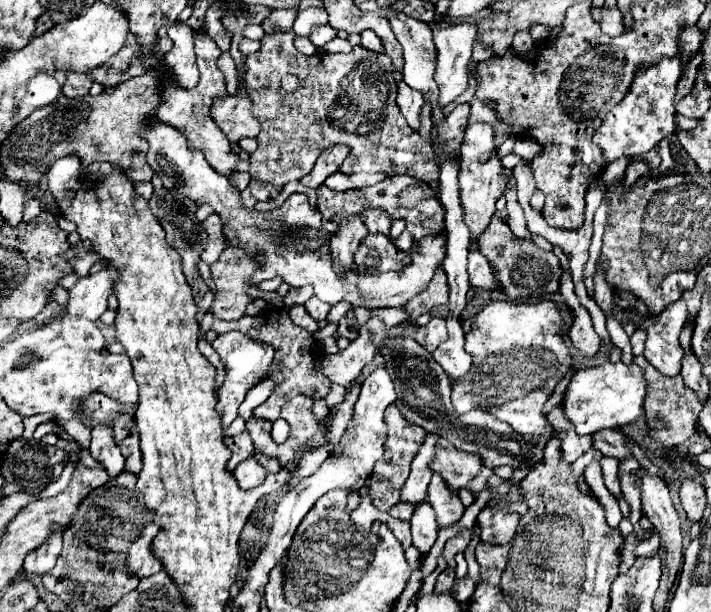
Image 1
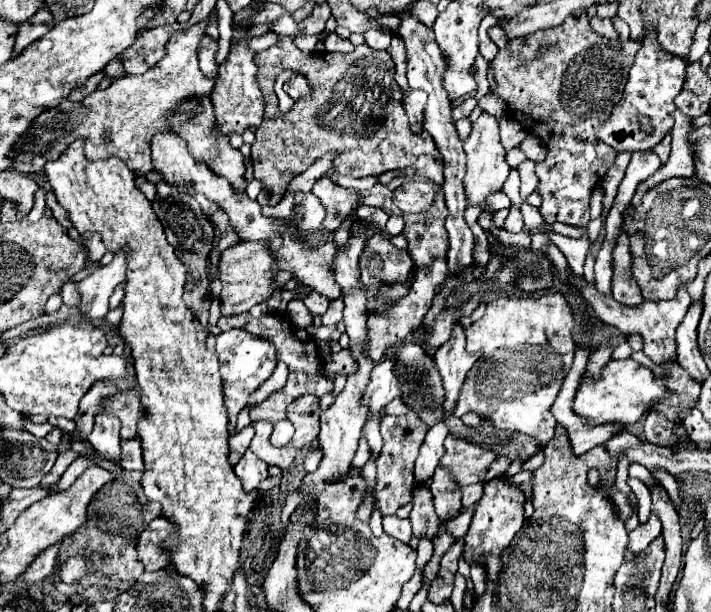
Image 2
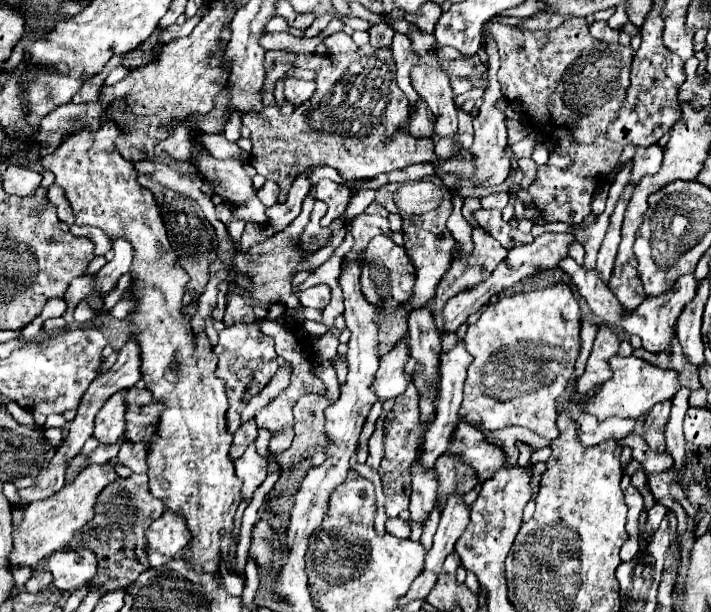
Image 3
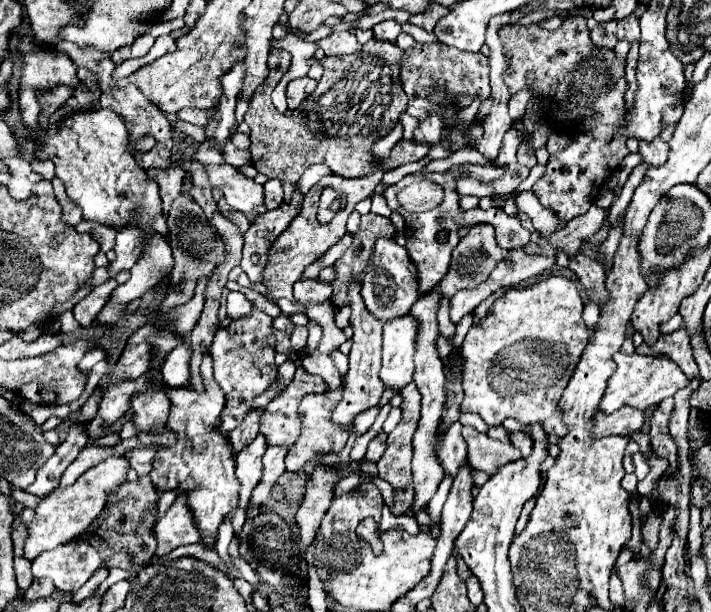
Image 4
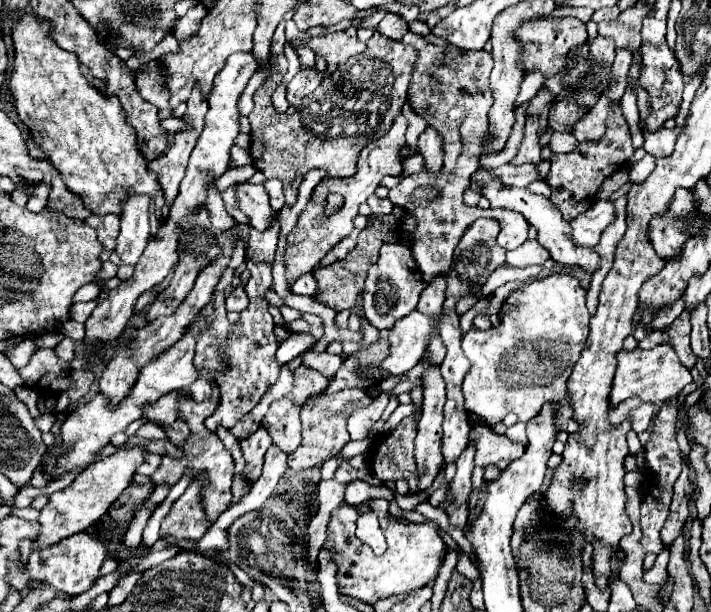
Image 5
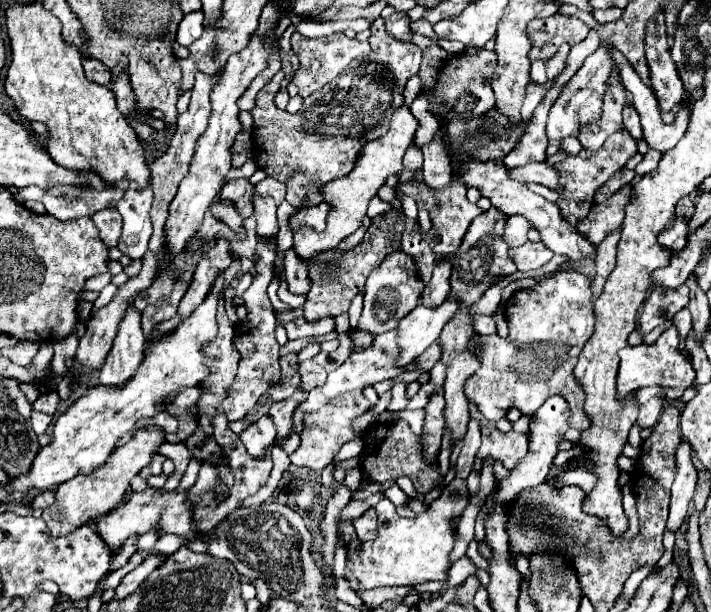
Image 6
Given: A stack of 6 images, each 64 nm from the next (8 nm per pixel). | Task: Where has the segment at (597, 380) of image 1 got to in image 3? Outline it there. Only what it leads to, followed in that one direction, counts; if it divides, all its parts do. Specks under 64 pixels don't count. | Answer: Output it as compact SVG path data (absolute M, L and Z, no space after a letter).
M614 356L610 358L610 368L614 376L602 384L602 388L588 394L586 412L594 414L598 420L606 420L608 416L624 416L624 418L640 418L646 414L654 404L670 400L682 386L678 372L672 368L660 368L654 366L642 358L636 356Z

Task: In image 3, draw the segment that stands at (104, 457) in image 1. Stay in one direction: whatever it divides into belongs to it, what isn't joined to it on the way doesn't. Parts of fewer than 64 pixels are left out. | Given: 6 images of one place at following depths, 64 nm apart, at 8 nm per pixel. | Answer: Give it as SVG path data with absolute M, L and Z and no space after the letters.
M120 390L120 392L112 394L104 402L100 412L96 414L94 436L102 444L116 442L124 432L124 426L126 426L126 420L124 420L124 392L128 392L128 390Z

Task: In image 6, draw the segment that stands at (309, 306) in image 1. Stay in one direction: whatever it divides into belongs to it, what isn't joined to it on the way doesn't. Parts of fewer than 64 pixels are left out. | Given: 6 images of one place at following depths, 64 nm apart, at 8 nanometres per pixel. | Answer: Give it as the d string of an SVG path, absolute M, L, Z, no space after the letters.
M292 248L284 252L282 260L284 260L284 276L288 282L288 290L292 294L306 294L310 290L310 280L308 280L308 270L304 260L298 260Z

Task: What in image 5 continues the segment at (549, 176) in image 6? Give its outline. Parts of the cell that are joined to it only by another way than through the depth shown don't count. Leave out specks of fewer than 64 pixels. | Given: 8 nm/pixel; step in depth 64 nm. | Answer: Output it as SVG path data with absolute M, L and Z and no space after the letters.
M504 164L496 170L490 169L490 172L500 176L504 186L527 187L532 182L539 180L535 164L523 164L521 166Z

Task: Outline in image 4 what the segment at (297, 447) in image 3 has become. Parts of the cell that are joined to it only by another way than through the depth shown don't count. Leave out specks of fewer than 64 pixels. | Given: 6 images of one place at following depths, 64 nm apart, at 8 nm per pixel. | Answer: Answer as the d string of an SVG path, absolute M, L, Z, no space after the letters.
M341 386L338 390L333 392L326 391L321 394L308 394L302 402L300 402L300 408L298 408L298 414L300 414L300 420L302 420L302 432L300 432L300 438L298 442L288 450L288 456L286 456L286 470L300 470L304 468L308 462L312 460L318 460L320 456L327 453L340 452L347 443L348 432L344 428L340 428L338 424L332 424L332 418L330 418L330 412L332 408L335 408L343 396L344 388Z

